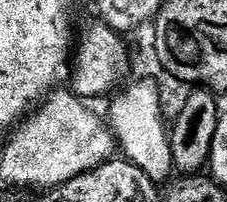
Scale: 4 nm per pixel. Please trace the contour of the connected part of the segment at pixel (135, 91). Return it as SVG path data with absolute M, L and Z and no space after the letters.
M142 78L118 92L111 97L107 119L121 153L155 183L167 183L173 175L174 164L169 133L161 118L159 84L152 78Z

